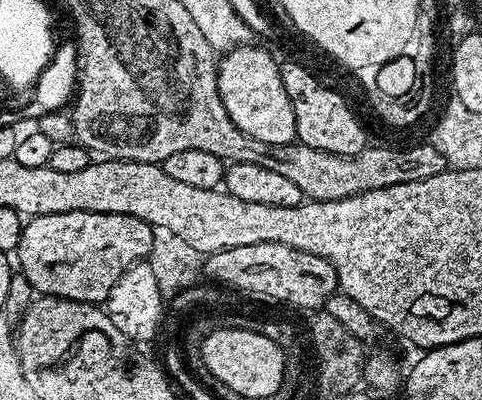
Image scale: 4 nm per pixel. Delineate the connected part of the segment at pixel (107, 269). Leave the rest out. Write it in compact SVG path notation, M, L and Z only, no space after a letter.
M66 212L65 214L45 214L44 216L32 216L23 225L23 233L19 239L17 257L18 271L30 282L36 293L45 296L56 296L59 299L71 299L77 302L102 305L107 295L113 290L113 286L121 279L126 272L138 264L139 261L146 261L153 246L153 232L150 224L145 223L141 218L133 218L129 214L105 214L104 212Z

